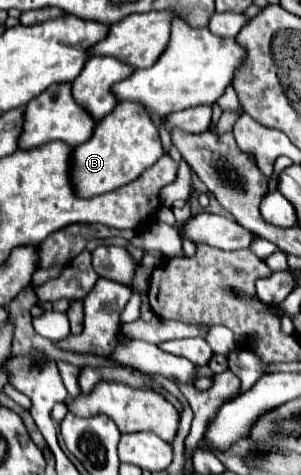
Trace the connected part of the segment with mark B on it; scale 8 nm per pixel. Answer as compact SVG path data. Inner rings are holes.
M122 101L114 107L110 115L106 115L100 123L96 123L94 135L72 151L70 181L74 193L78 197L88 199L114 191L138 179L160 157L162 157L162 143L160 143L156 123L140 105Z

